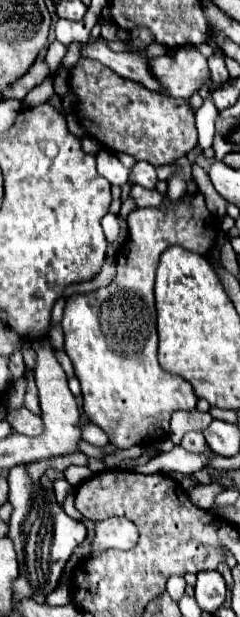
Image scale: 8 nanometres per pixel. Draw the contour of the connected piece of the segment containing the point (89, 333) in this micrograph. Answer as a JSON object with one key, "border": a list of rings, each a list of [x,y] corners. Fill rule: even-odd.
{"border":[[[202,193],[184,195],[184,199],[180,199],[178,203],[168,203],[168,199],[164,199],[162,207],[158,209],[134,209],[128,215],[128,239],[116,259],[116,277],[112,279],[112,283],[92,293],[72,295],[66,299],[62,319],[66,339],[64,349],[72,359],[76,377],[82,387],[84,413],[110,437],[110,443],[114,443],[118,449],[128,449],[132,445],[148,445],[170,437],[170,415],[178,409],[196,409],[198,397],[194,395],[192,385],[180,375],[162,369],[156,357],[158,335],[154,307],[154,273],[162,251],[172,245],[180,245],[198,255],[206,255],[208,249],[214,247],[216,231],[218,217],[214,217],[206,209]]]}

